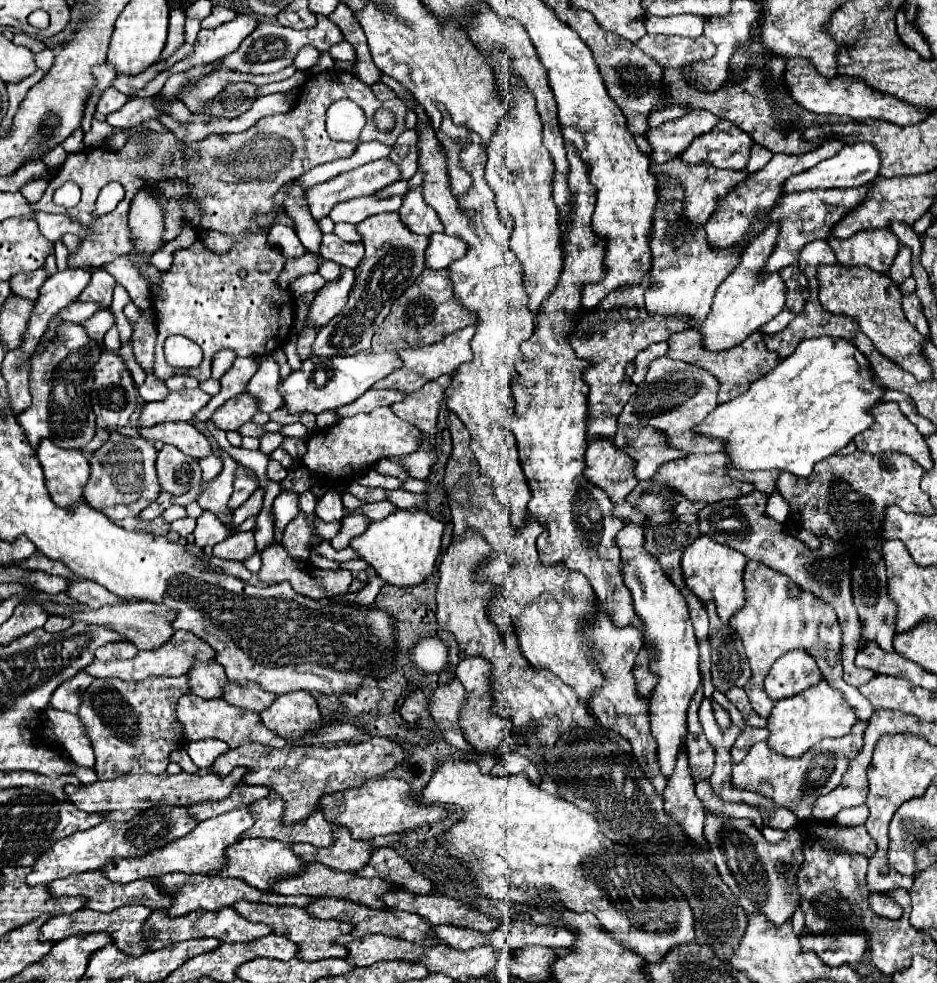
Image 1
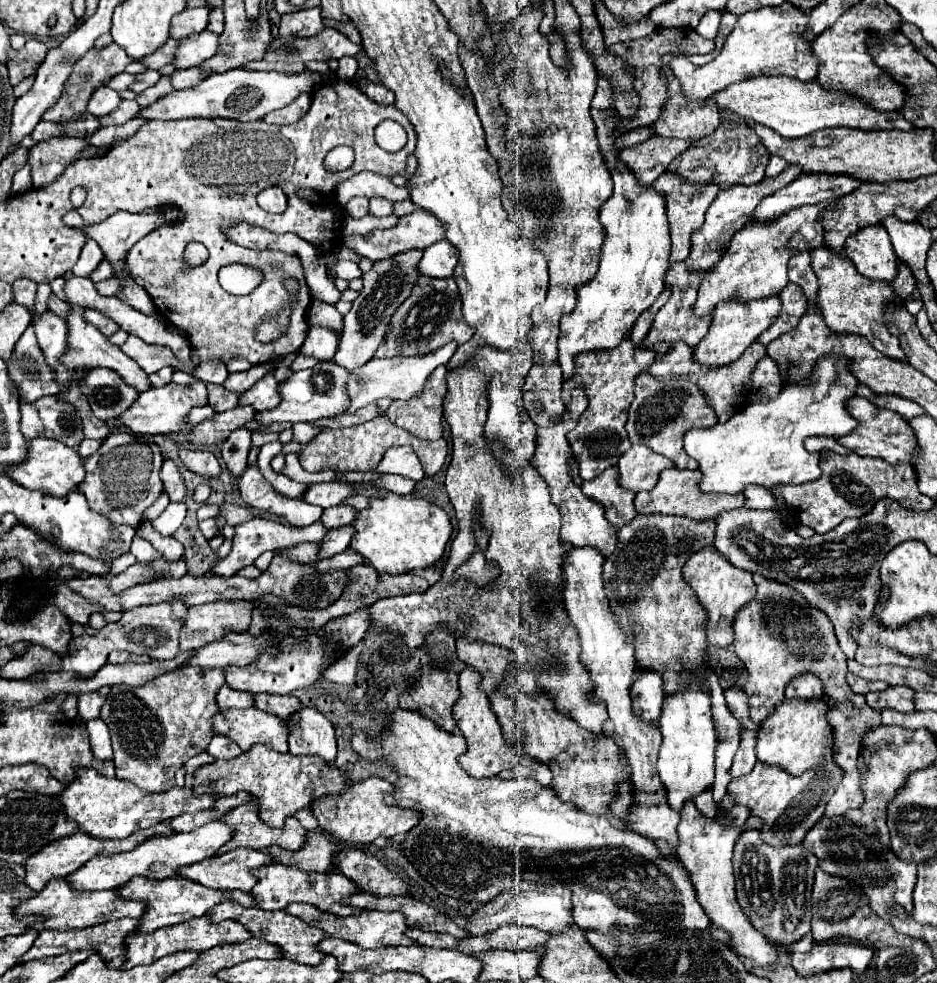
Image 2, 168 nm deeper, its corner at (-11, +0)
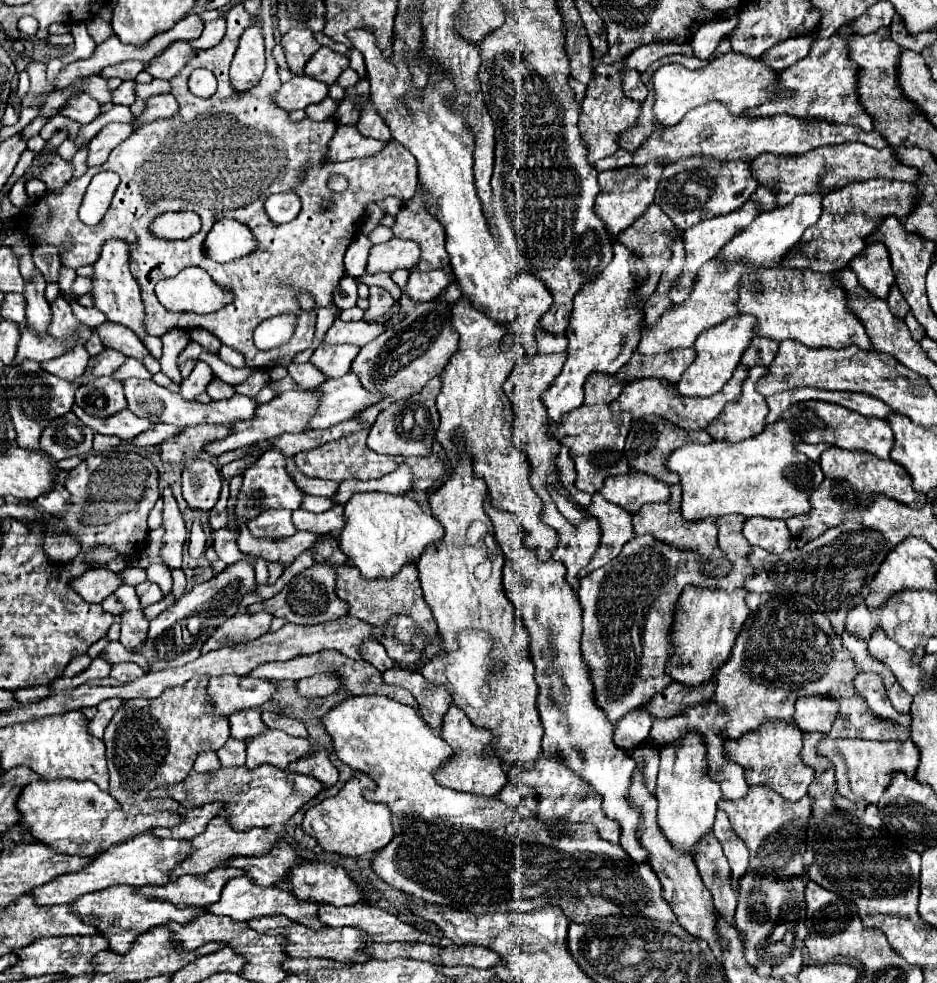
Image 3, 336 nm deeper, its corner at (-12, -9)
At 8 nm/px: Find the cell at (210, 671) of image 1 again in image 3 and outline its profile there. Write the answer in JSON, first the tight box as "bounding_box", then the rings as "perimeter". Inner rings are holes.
{"bounding_box":[228,710,266,740],"perimeter":[[[240,710],[240,714],[232,714],[228,722],[230,722],[232,738],[238,738],[238,740],[262,734],[266,728],[258,710],[244,710],[244,712]]]}

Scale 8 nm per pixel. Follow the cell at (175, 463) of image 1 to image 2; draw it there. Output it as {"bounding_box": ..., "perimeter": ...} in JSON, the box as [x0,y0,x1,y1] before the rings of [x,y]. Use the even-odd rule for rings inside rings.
{"bounding_box":[161,459,185,501],"perimeter":[[[167,459],[161,467],[161,481],[163,481],[165,493],[169,495],[171,501],[183,501],[185,499],[185,485],[183,485],[181,473],[171,459]]]}

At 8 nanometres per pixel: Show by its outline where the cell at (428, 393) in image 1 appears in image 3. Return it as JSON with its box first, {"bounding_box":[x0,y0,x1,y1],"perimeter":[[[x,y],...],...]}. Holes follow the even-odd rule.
{"bounding_box":[368,378,442,456],"perimeter":[[[432,378],[424,386],[424,390],[416,396],[406,400],[394,402],[388,410],[382,410],[370,428],[368,434],[368,448],[380,454],[400,454],[400,456],[428,456],[432,452],[434,432],[438,430],[438,410],[436,410],[436,396],[442,388],[440,378]]]}

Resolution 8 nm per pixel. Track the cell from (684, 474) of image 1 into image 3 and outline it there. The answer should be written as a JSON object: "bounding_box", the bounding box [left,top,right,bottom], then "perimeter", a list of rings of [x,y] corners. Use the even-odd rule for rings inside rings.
{"bounding_box":[634,484,730,574],"perimeter":[[[672,484],[670,486],[670,500],[668,502],[660,502],[660,504],[648,504],[642,506],[636,514],[634,514],[634,534],[654,534],[658,540],[674,544],[680,550],[694,550],[702,556],[702,570],[706,574],[726,574],[730,570],[730,564],[724,560],[724,554],[718,552],[716,546],[716,536],[718,536],[718,528],[716,528],[716,520],[718,518],[704,518],[704,522],[684,522],[684,516],[680,514],[680,484]]]}

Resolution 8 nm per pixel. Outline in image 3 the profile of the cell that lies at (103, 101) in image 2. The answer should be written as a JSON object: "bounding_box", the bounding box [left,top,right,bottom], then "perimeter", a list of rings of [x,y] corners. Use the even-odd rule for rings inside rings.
{"bounding_box":[60,94,100,124],"perimeter":[[[80,94],[64,110],[60,110],[60,114],[68,116],[80,124],[88,124],[100,116],[100,104],[94,98],[90,98],[88,94]]]}

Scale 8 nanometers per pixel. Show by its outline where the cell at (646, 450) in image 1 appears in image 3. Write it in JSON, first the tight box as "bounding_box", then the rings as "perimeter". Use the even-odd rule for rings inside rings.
{"bounding_box":[600,474,670,512],"perimeter":[[[618,474],[604,480],[604,488],[600,494],[608,502],[616,502],[618,506],[638,512],[642,504],[648,502],[666,502],[670,496],[668,486],[664,482],[656,482],[656,478],[648,478],[646,474]]]}

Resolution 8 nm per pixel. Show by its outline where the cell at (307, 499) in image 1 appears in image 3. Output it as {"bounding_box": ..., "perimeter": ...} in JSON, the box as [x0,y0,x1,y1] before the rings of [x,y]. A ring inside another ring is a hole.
{"bounding_box":[248,510,296,536],"perimeter":[[[264,510],[248,522],[248,528],[254,536],[292,536],[296,526],[292,524],[292,510]]]}

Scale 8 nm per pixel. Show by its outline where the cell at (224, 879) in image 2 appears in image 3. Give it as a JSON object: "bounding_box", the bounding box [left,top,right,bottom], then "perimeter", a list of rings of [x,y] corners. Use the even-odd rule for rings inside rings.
{"bounding_box":[140,866,242,906],"perimeter":[[[224,866],[202,876],[180,876],[164,886],[144,886],[140,888],[140,894],[170,900],[176,906],[210,906],[220,900],[220,892],[228,878],[240,874],[242,870]]]}

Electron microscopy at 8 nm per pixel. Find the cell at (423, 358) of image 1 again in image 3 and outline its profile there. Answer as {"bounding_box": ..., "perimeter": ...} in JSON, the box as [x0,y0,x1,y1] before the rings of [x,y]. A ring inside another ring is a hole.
{"bounding_box":[310,372,386,428],"perimeter":[[[352,372],[326,380],[318,392],[320,406],[310,420],[310,428],[330,428],[334,424],[346,422],[386,398],[386,394],[360,386],[360,378],[356,378]]]}

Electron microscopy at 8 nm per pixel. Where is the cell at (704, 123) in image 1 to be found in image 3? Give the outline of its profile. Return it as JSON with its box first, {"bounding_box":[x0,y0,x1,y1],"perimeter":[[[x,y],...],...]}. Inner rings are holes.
{"bounding_box":[596,162,662,234],"perimeter":[[[650,162],[648,166],[640,166],[640,170],[634,168],[634,172],[632,166],[624,166],[598,174],[600,196],[596,198],[596,214],[602,218],[610,234],[620,234],[622,230],[626,230],[654,202],[660,176],[662,176],[660,162]]]}

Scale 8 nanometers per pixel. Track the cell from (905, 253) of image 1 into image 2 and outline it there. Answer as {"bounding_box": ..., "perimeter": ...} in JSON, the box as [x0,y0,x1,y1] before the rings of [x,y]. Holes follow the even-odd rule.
{"bounding_box":[891,263,915,299],"perimeter":[[[903,263],[899,265],[897,277],[893,279],[891,287],[893,287],[895,295],[901,299],[907,299],[915,291],[915,277],[911,277],[911,271],[907,269],[907,265],[903,265]]]}

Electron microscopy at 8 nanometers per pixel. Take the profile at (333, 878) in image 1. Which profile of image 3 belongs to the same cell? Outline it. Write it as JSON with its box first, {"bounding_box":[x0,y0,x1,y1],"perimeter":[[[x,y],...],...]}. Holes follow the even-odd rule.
{"bounding_box":[208,876,324,930],"perimeter":[[[236,876],[236,878],[230,878],[222,890],[222,896],[220,896],[220,902],[208,906],[208,910],[212,914],[222,914],[222,916],[230,916],[232,920],[252,920],[252,918],[262,918],[262,916],[272,916],[272,914],[284,914],[288,916],[290,920],[296,920],[308,928],[314,928],[314,930],[322,930],[324,928],[324,922],[320,922],[320,916],[318,916],[318,906],[316,902],[312,900],[300,900],[296,898],[294,894],[290,894],[288,890],[282,890],[278,886],[258,886],[256,882],[252,882],[248,876]]]}

